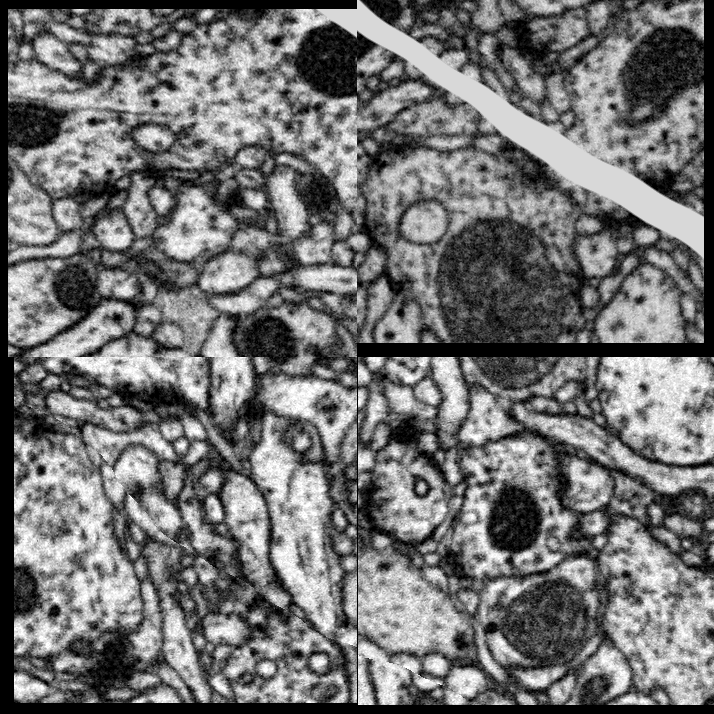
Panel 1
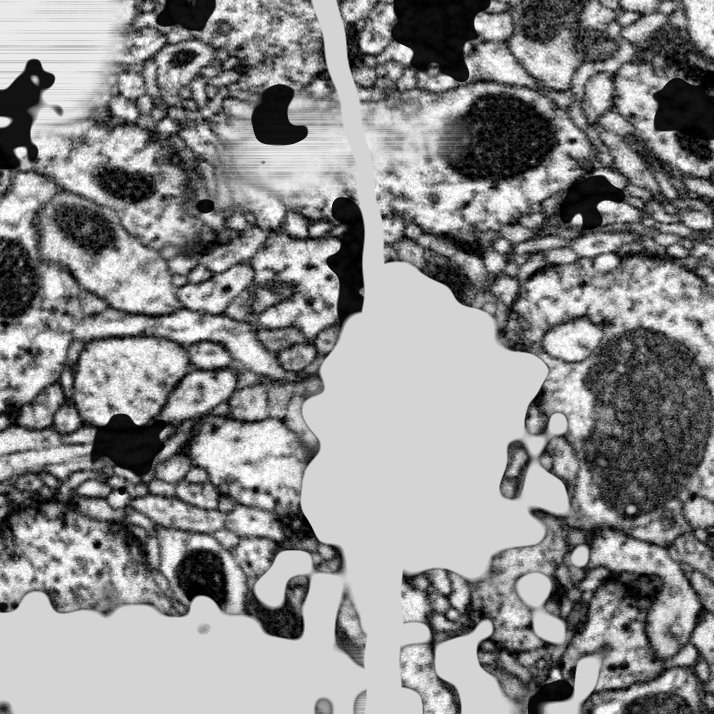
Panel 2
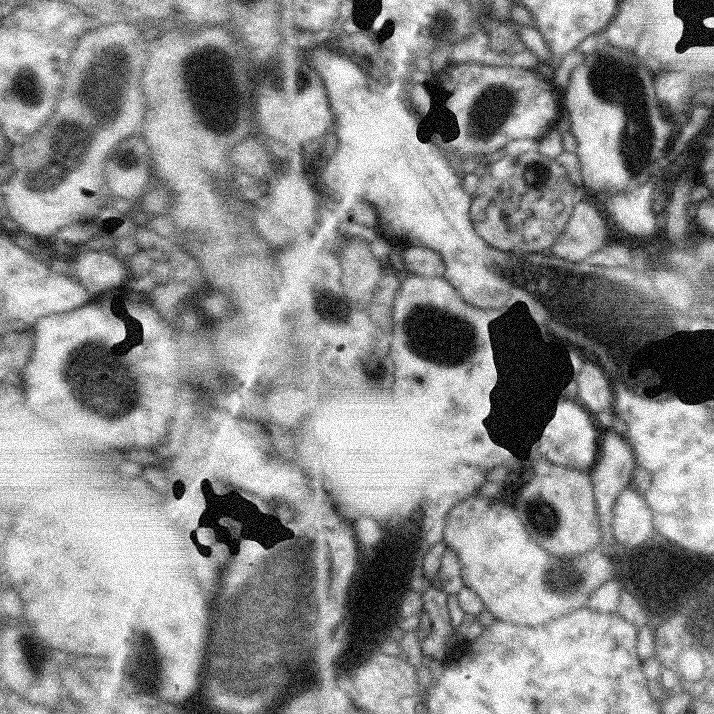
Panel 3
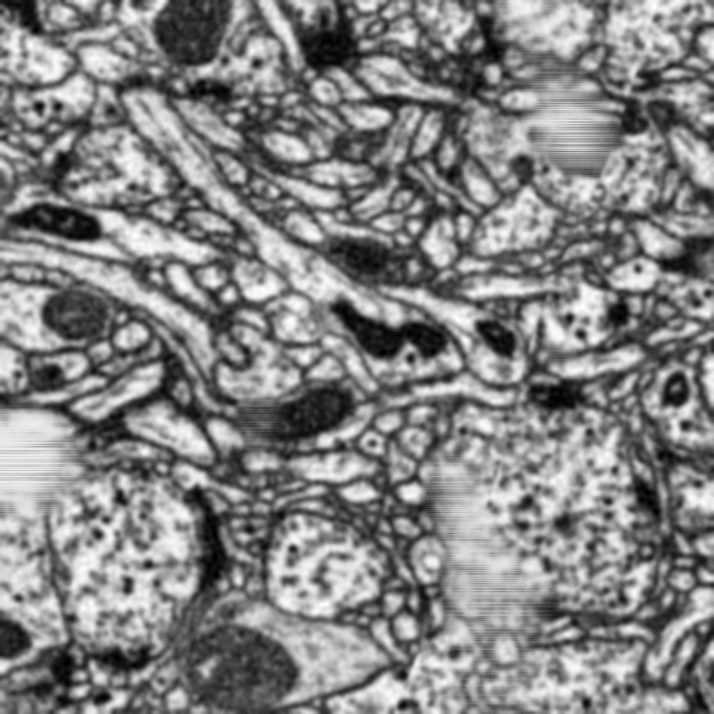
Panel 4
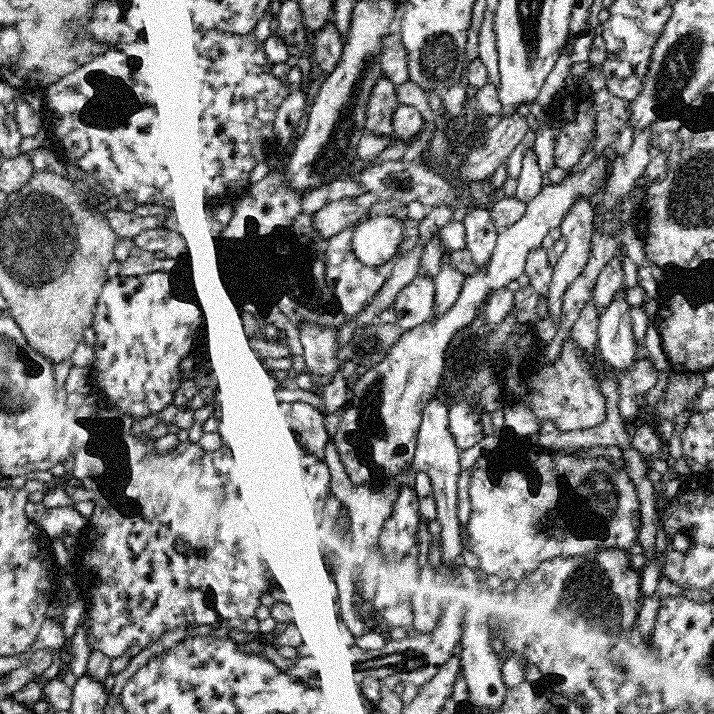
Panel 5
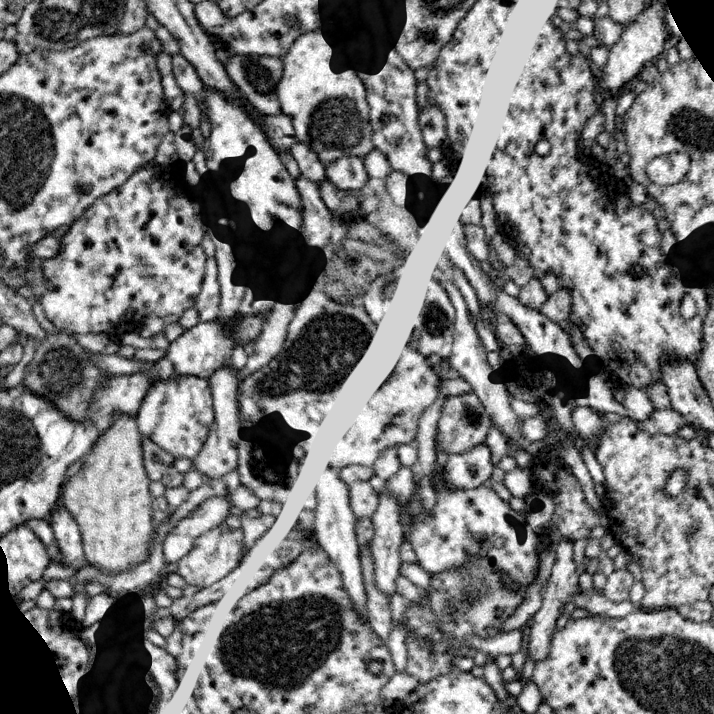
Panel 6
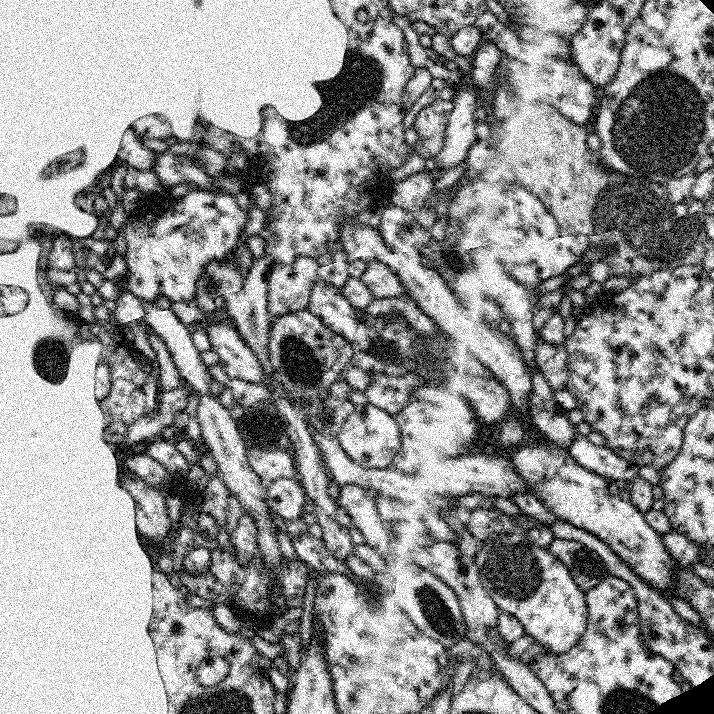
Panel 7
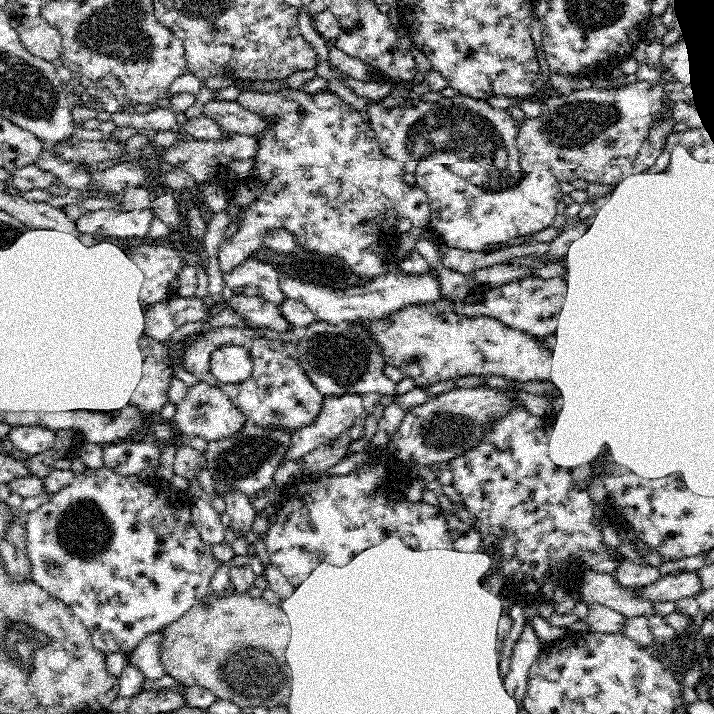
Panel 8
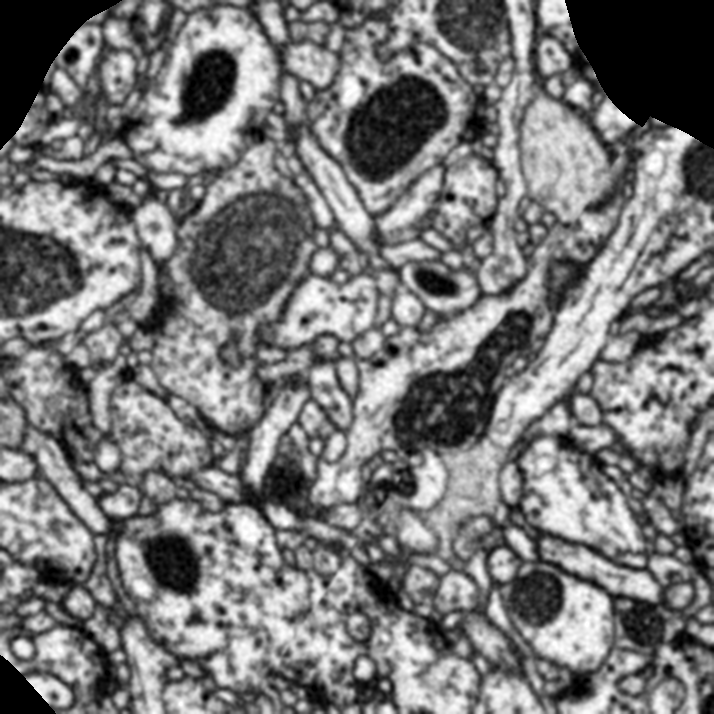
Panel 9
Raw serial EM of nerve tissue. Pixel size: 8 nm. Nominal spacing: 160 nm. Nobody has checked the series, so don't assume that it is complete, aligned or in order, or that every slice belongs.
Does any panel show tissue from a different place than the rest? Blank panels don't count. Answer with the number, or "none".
3

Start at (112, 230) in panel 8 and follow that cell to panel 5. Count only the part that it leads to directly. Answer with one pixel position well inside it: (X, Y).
(529, 183)

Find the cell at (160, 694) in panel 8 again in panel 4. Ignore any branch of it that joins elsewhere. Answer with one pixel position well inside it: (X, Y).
(99, 709)

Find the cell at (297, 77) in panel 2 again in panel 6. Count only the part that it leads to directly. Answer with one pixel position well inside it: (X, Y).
(691, 107)

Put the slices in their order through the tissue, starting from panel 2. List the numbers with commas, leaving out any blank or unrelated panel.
2, 1, 9, 6, 7, 4, 5, 8

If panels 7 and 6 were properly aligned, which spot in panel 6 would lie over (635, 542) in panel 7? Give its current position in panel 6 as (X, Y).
(211, 88)

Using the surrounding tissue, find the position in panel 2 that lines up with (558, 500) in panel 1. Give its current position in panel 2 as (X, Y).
(668, 623)

